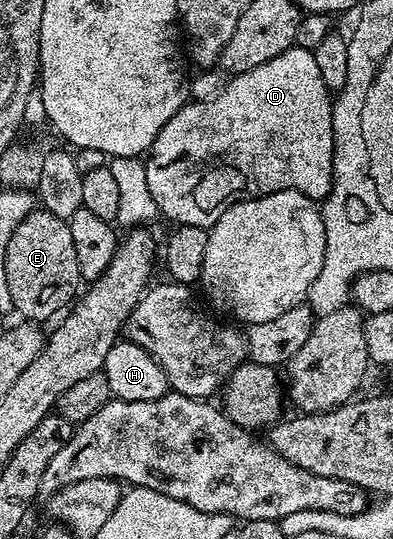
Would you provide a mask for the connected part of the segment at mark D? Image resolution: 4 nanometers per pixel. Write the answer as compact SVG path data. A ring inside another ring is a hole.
M298 46L286 49L286 53L278 53L278 57L270 57L270 61L258 65L249 71L241 71L233 74L232 79L223 84L220 90L211 99L189 101L185 103L166 125L158 133L151 147L146 152L143 160L146 182L149 185L150 197L153 198L157 212L161 216L173 219L173 224L182 227L212 228L218 217L222 216L228 206L244 199L260 198L266 194L278 193L279 190L297 190L306 197L315 201L322 201L330 193L332 188L332 158L334 157L334 125L332 124L332 105L334 102L333 92L329 91L326 81L322 81L322 73L318 69L318 61L314 61L314 51L307 51Z

